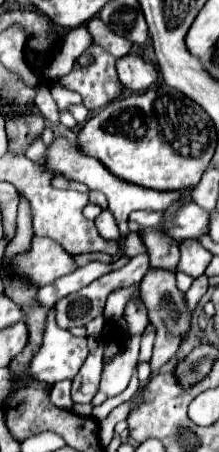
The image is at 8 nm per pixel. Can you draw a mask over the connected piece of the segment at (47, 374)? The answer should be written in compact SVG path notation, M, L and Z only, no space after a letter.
M51 307L47 311L47 321L45 321L45 329L43 329L43 341L39 351L33 355L33 359L29 361L27 369L21 373L23 383L25 381L61 381L61 379L73 379L77 375L77 371L81 369L83 361L87 357L87 339L85 337L73 337L67 329L61 329L55 321L55 307Z

